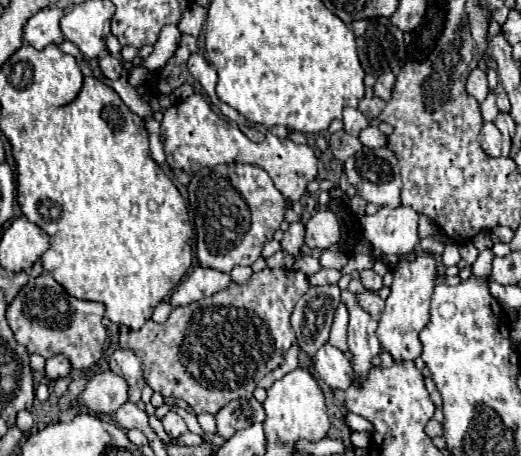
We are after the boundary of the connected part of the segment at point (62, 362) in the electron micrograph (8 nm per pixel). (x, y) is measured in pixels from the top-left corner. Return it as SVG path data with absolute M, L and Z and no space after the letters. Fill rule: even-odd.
M54 355L50 359L46 359L46 367L44 367L44 373L48 379L58 379L58 377L68 377L70 373L70 363L68 359L64 359L64 355Z

